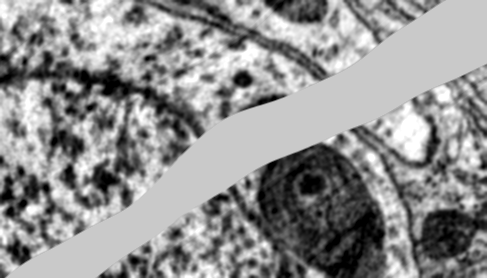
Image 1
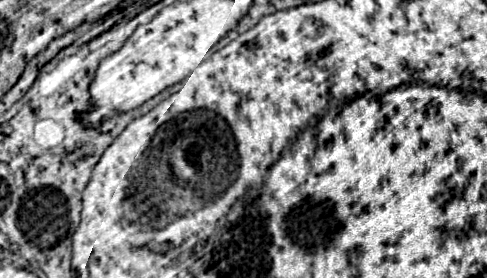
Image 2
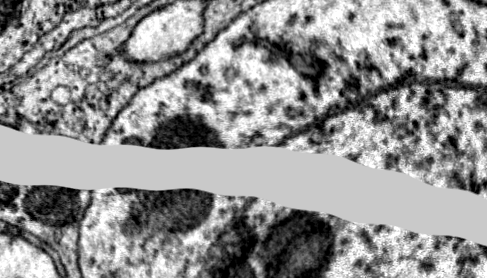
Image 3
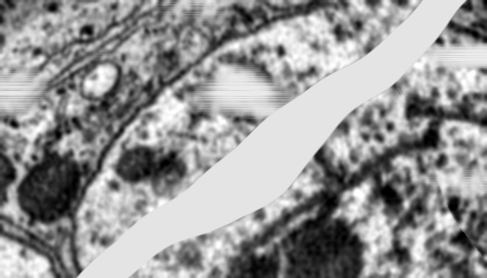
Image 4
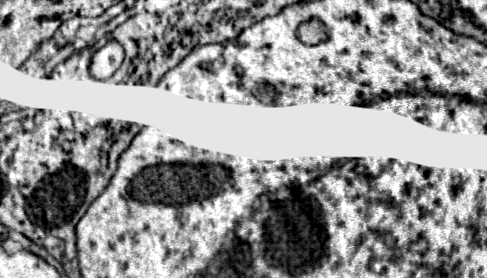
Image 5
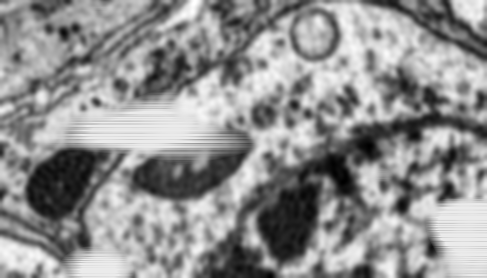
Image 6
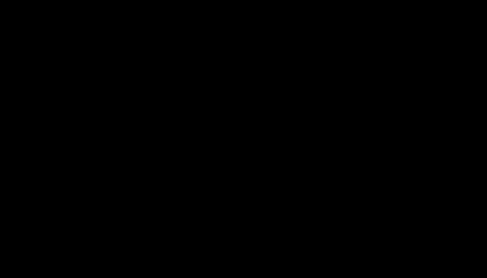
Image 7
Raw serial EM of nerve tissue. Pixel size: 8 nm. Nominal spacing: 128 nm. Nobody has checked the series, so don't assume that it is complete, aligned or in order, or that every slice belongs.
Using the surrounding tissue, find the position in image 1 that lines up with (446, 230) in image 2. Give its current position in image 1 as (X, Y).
(31, 222)

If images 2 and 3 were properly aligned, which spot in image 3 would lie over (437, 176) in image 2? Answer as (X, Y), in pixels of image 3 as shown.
(442, 156)

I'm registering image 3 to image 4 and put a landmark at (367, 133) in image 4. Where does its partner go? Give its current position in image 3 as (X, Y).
(353, 77)

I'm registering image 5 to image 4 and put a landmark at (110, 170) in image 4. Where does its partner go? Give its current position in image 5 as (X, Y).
(115, 188)

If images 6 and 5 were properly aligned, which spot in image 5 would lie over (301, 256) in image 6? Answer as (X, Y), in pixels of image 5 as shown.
(307, 258)

